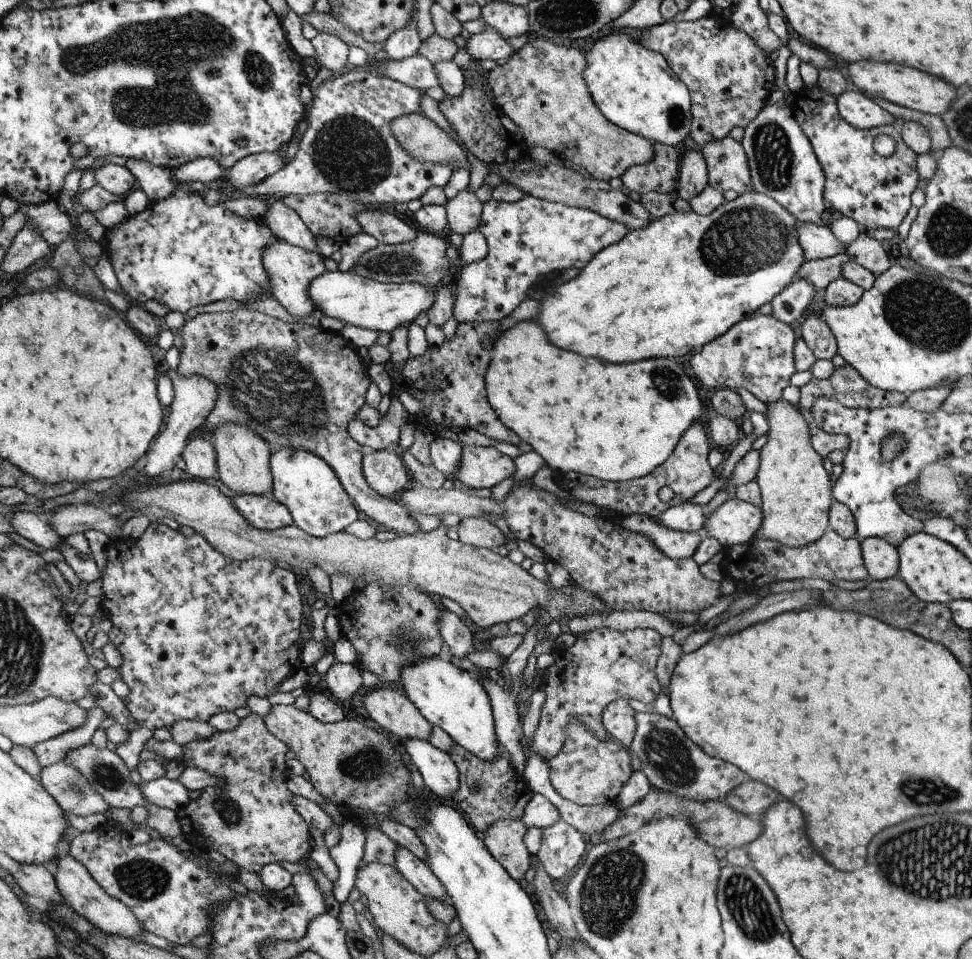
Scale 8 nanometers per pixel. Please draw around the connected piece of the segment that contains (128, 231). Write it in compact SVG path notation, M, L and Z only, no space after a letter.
M176 190L175 193L167 199L151 203L140 214L130 216L130 218L122 225L116 226L114 229L108 230L108 235L103 241L103 247L108 249L110 258L112 259L115 274L119 280L123 294L130 296L132 303L143 305L148 300L155 300L160 304L165 304L171 311L178 311L184 314L190 308L196 306L206 306L211 302L218 302L225 298L234 298L238 302L250 302L258 298L264 299L264 296L271 296L271 282L268 272L266 272L263 264L264 252L267 248L277 241L277 237L266 224L260 226L260 222L254 219L245 219L223 207L222 203L217 206L209 206L199 194L188 194L182 190Z

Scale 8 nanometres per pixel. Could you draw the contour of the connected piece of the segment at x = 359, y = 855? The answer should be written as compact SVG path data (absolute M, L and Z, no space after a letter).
M346 822L340 830L340 841L328 849L340 874L336 884L333 884L333 893L339 904L348 899L350 890L355 886L358 862L363 859L365 852L365 834L360 823Z

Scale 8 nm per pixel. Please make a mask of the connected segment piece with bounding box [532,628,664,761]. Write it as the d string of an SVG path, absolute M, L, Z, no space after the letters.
M601 628L577 636L575 639L575 643L569 648L553 649L554 665L546 668L543 674L541 686L546 698L539 713L539 723L533 736L532 746L547 761L554 758L564 746L565 727L569 724L571 717L579 717L581 723L598 740L610 741L613 738L605 731L601 718L604 709L611 702L618 699L635 699L648 705L655 702L655 698L660 692L664 692L655 671L661 653L661 640L663 639L658 631L652 629L613 631Z

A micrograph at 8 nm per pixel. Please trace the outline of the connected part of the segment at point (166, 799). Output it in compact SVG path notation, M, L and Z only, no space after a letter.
M160 777L150 782L140 782L140 790L143 798L151 805L166 807L167 809L181 812L189 803L188 789L178 779L171 780Z

